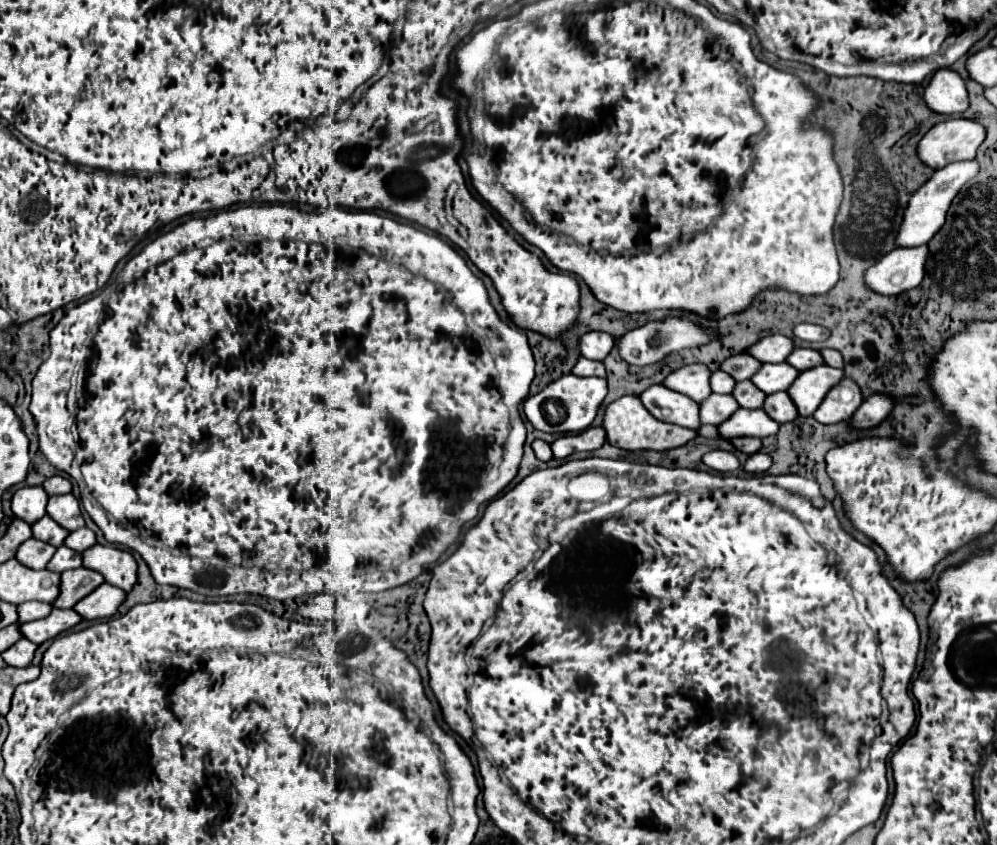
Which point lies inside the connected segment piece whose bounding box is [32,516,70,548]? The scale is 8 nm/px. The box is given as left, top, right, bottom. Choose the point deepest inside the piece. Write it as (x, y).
(47, 530)

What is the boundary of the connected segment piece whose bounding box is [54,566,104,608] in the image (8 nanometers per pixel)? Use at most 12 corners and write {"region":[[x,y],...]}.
{"region":[[84,566],[62,574],[56,608],[72,608],[102,582]]}

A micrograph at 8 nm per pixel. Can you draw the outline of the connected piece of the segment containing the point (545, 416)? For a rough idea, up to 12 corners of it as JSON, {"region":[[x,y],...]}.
{"region":[[566,374],[528,396],[536,430],[574,434],[592,424],[604,378]]}

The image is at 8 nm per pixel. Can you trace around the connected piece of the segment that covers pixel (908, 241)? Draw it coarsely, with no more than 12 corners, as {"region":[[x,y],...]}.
{"region":[[978,160],[936,170],[910,198],[896,244],[928,244]]}

